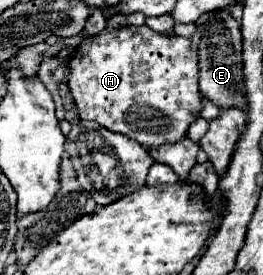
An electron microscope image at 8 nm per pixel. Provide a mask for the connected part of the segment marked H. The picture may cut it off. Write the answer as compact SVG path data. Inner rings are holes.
M147 25L141 27L119 27L119 29L105 29L99 35L83 41L75 49L69 69L69 89L75 99L75 107L81 119L97 121L101 127L109 131L123 133L139 141L143 147L159 147L167 143L179 141L179 137L187 137L189 125L199 117L203 95L199 93L199 37L203 35L203 25L187 37L167 37L149 29Z

